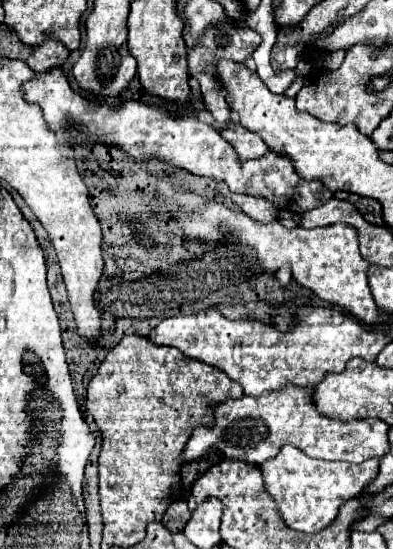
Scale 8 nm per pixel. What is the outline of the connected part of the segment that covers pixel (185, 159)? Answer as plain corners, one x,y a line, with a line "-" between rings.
52,68
46,74
36,74
36,78
24,86
24,98
42,108
48,128
54,130
58,142
64,144
104,142
120,146
138,162
148,158
162,158
192,174
222,180
228,184
232,192
264,196
272,200
276,208
290,210
296,214
312,210
332,198
332,192
324,188
320,182
306,182
298,178
292,162
288,158
274,154
272,150
258,160
250,160
244,164
238,162
238,156
232,150
232,146
212,126
200,122
196,114
174,118
166,114
162,108
132,100
122,104
120,108
90,104
70,88
68,78
60,68

